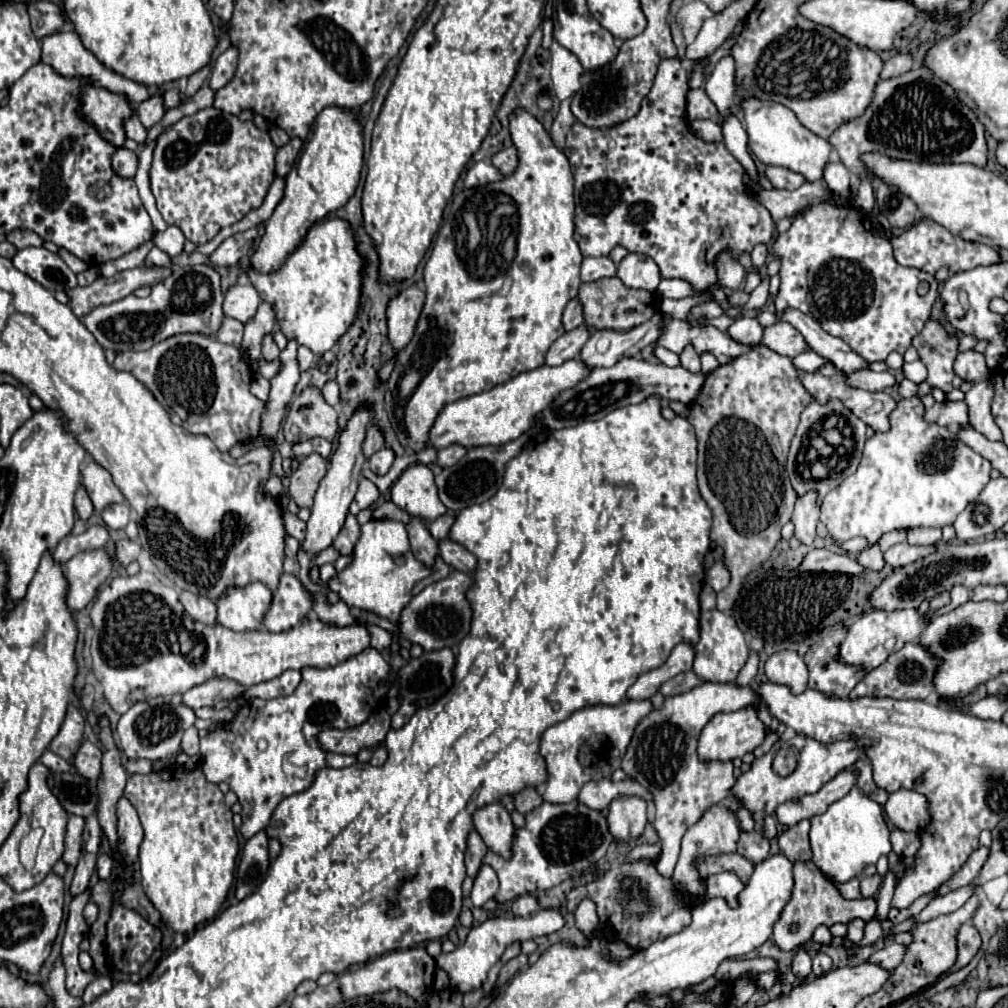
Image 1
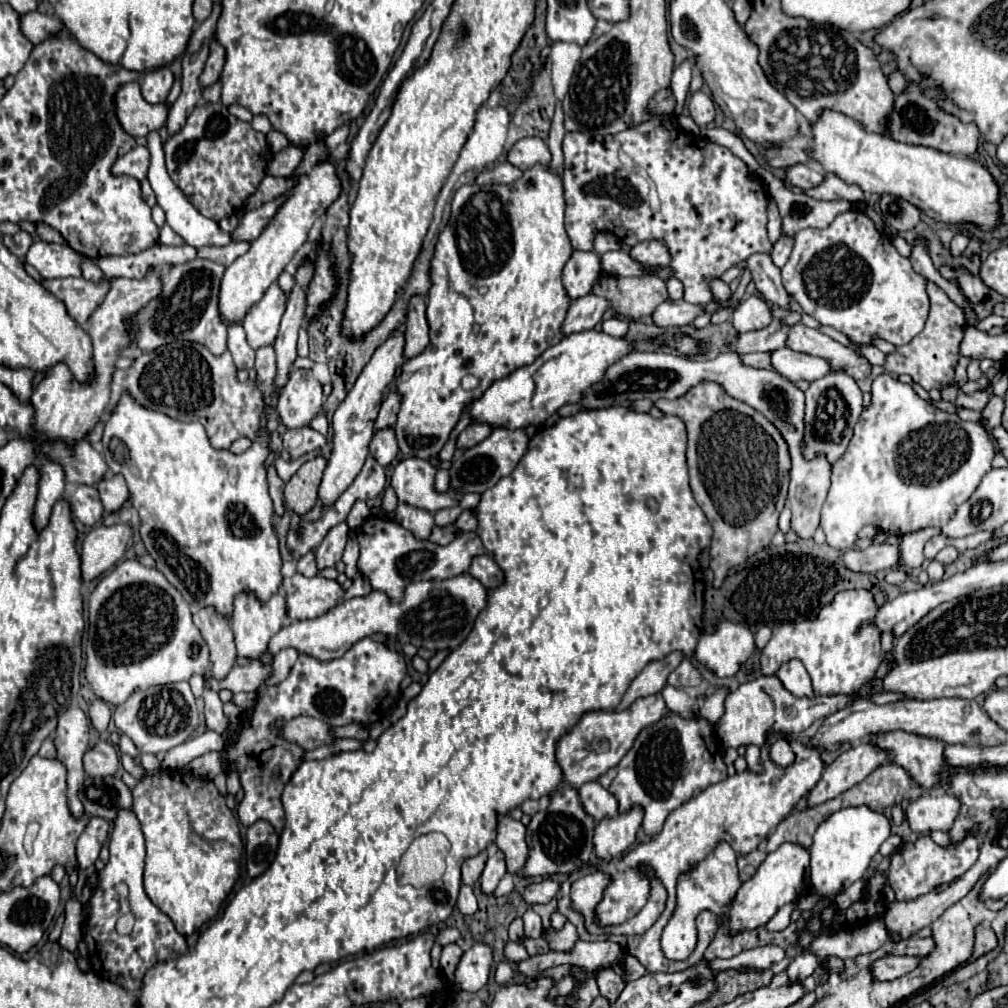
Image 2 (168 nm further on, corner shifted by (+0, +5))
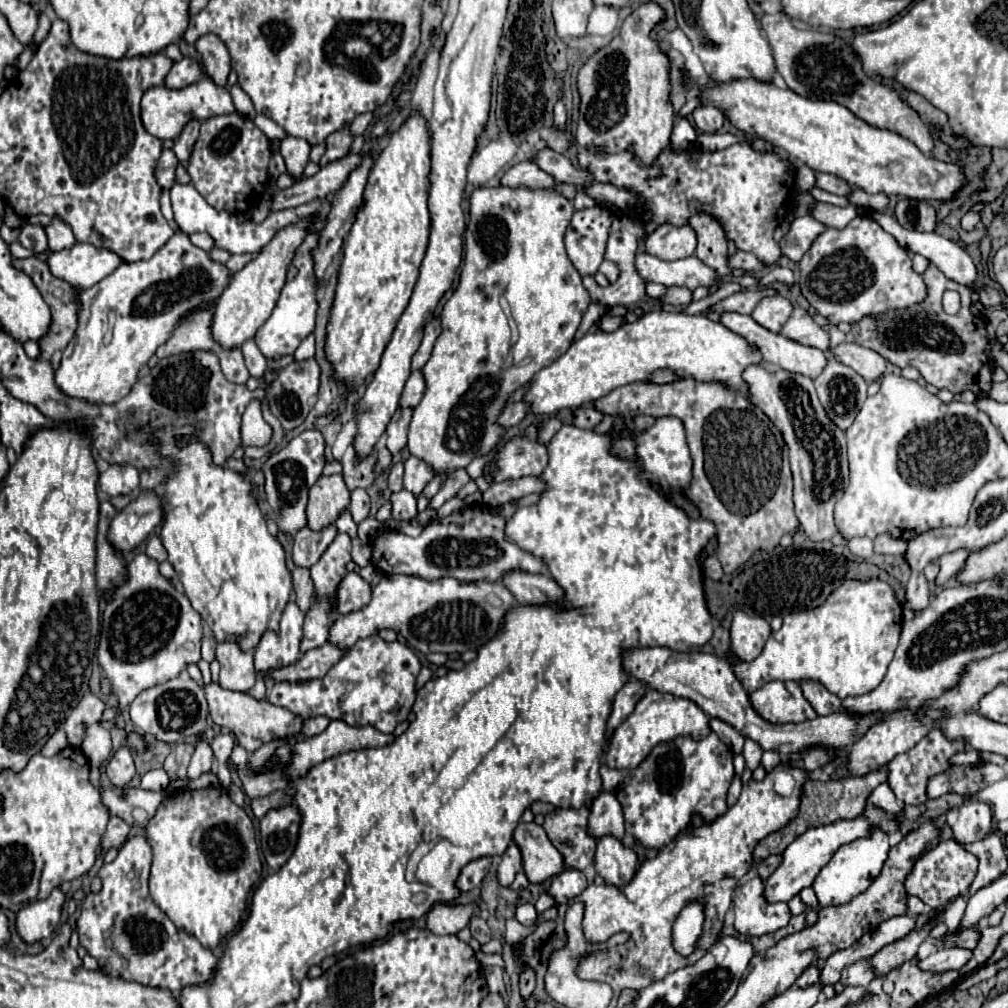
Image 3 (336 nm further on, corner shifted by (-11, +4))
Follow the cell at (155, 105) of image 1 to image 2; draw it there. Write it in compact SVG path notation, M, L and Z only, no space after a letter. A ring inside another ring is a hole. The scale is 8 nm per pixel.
M160 68L154 72L146 72L140 88L142 88L142 96L148 104L162 104L172 88L174 76L170 72L170 68Z

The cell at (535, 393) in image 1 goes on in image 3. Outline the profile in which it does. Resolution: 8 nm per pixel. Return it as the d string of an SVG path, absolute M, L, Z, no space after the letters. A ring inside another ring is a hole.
M651 311L635 323L621 325L613 333L599 331L583 335L565 355L533 377L531 389L523 401L529 401L531 413L537 417L549 417L565 407L593 403L621 385L647 381L659 369L669 369L677 377L693 377L701 383L721 383L727 389L749 397L749 385L743 381L743 371L749 365L761 363L763 355L755 345L705 315Z

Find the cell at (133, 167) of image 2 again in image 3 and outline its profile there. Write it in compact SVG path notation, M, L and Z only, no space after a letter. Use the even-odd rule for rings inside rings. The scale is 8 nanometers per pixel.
M163 149L159 165L157 165L157 181L163 189L171 189L175 183L175 169L177 169L177 157L171 149Z

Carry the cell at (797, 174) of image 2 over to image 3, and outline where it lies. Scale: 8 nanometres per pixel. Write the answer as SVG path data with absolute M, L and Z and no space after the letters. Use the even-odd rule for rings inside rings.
M817 173L817 187L835 195L849 195L853 191L853 187L847 181L835 175L825 175L825 173Z

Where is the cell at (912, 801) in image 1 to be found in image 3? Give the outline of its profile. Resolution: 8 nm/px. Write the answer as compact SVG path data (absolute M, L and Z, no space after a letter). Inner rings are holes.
M969 799L959 807L959 819L953 825L955 841L961 845L981 841L993 833L993 811L987 803Z

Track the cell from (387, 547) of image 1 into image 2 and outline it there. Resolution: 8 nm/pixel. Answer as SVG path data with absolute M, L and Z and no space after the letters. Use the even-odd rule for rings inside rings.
M370 516L360 532L358 532L358 544L360 544L360 558L358 558L358 570L364 574L372 590L384 592L390 602L402 602L404 590L408 584L418 582L418 580L446 580L458 574L464 574L470 566L472 556L486 554L482 542L474 532L458 534L454 542L448 546L438 546L432 544L430 540L414 540L410 532L406 532L398 522L380 518L380 516Z

